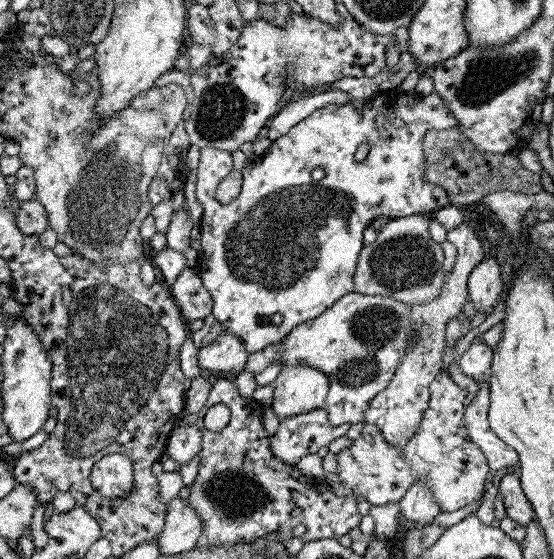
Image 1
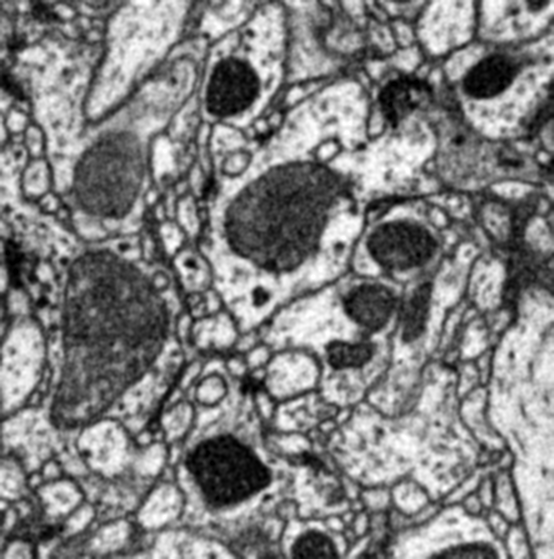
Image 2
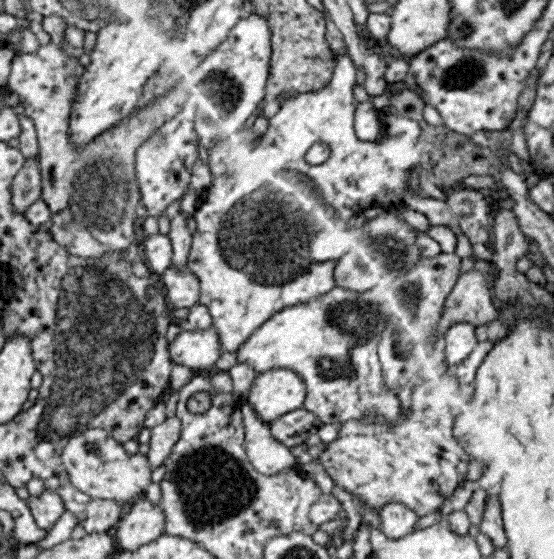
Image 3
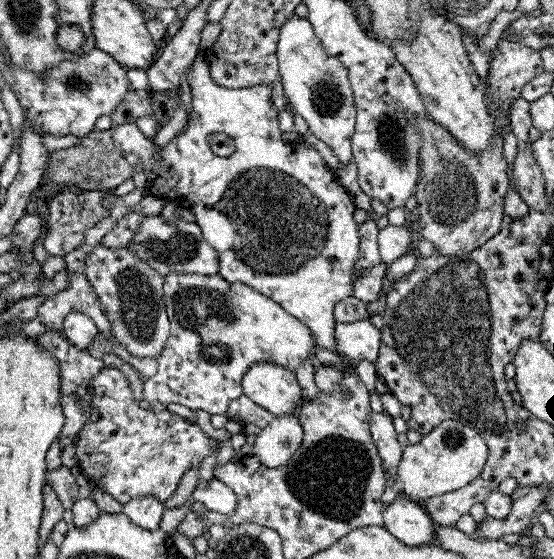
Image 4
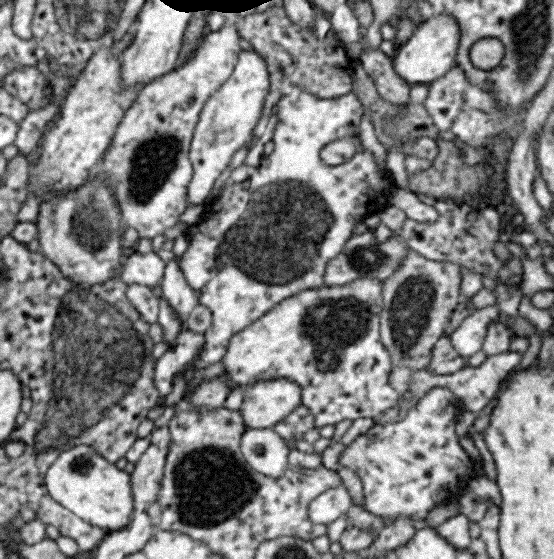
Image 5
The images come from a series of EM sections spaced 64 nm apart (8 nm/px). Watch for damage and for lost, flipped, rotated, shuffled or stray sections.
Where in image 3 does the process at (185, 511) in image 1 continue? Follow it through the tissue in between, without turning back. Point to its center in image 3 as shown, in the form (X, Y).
(143, 521)

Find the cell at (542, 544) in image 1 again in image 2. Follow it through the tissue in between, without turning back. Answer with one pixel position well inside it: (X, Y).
(520, 558)

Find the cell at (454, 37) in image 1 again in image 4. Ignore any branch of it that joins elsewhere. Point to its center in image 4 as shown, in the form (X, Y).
(119, 26)

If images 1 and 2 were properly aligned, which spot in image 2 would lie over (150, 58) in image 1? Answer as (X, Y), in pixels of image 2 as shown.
(167, 26)

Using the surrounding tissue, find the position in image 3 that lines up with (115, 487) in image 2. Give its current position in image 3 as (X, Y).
(104, 497)

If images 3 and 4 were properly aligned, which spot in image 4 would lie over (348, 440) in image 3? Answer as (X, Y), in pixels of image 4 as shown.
(195, 426)

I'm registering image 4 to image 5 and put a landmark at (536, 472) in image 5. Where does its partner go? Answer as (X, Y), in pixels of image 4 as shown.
(8, 455)

